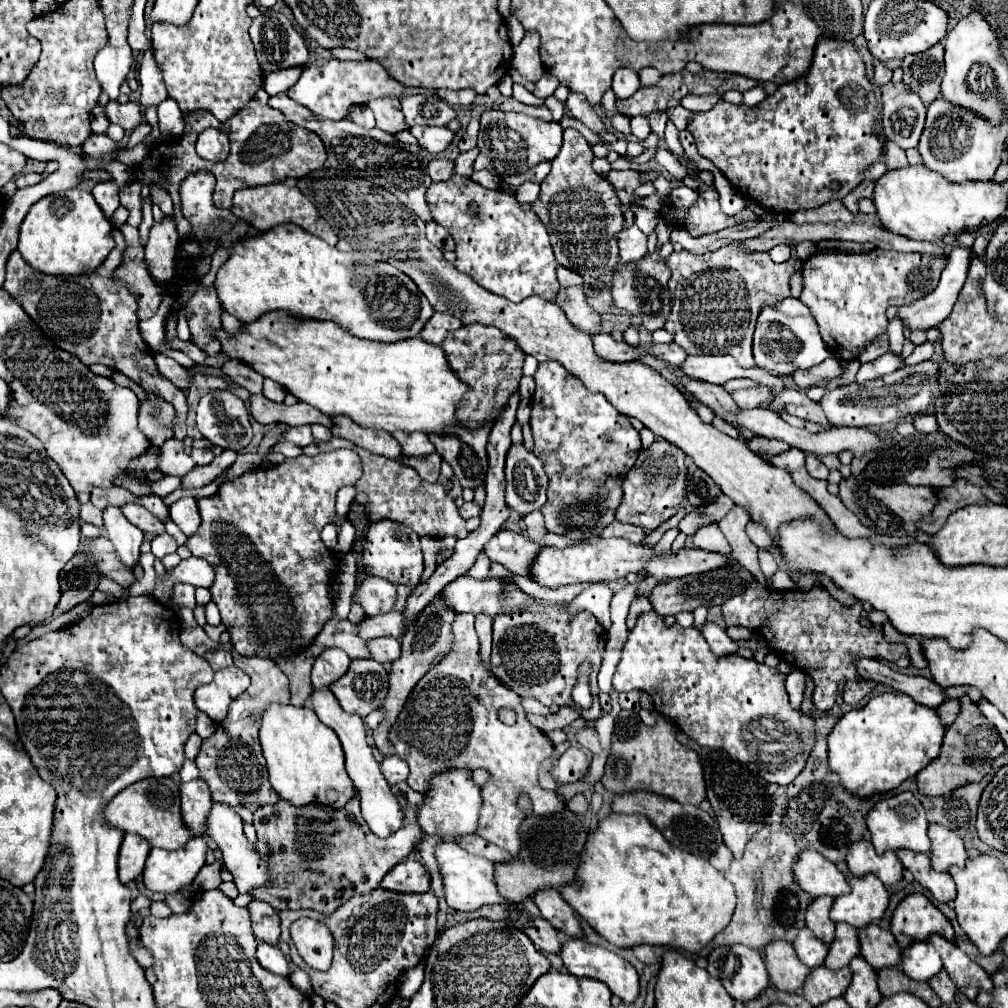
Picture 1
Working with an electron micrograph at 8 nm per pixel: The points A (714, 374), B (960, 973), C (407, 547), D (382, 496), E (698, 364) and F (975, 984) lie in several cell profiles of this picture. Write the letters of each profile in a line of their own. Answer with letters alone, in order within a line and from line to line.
A E
B F
C
D

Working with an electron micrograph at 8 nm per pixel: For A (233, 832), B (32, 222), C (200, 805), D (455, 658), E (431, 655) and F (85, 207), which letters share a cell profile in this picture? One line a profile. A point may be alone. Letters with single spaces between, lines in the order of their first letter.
A
B F
C
D
E

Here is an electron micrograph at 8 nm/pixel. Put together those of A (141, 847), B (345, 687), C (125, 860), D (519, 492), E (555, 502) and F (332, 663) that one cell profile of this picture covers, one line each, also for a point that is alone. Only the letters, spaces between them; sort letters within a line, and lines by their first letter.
A C
B
D
E
F

